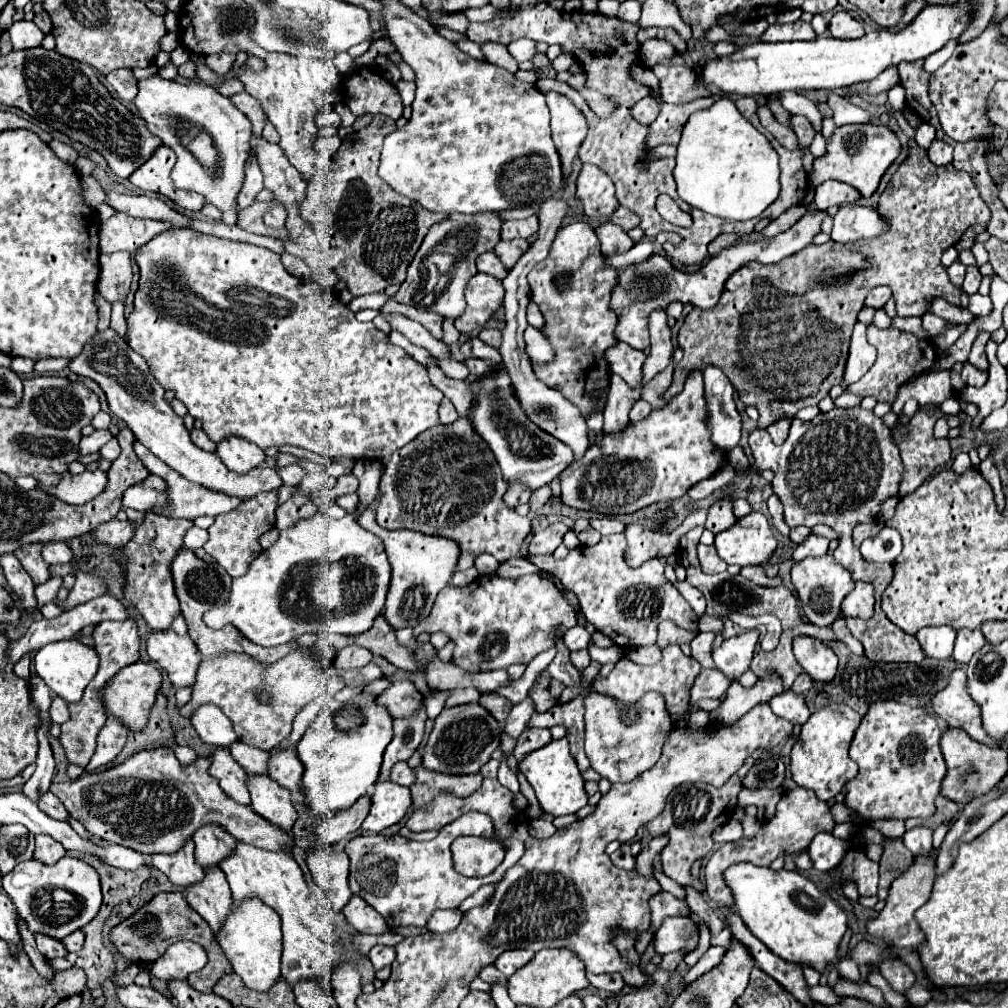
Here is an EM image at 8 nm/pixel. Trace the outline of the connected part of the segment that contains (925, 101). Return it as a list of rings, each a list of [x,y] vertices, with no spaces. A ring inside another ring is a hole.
[[[919,59],[915,63],[899,63],[899,75],[901,75],[901,85],[907,91],[907,107],[919,105],[921,107],[921,117],[931,123],[937,129],[937,139],[943,139],[947,143],[951,143],[951,139],[941,131],[939,119],[937,119],[937,111],[929,99],[929,73],[923,67],[925,59]]]

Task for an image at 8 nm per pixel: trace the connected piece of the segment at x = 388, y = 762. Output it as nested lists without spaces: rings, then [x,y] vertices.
[[[429,691],[427,697],[423,697],[423,703],[419,707],[419,711],[415,713],[415,717],[411,719],[393,719],[393,739],[385,749],[383,755],[383,767],[381,767],[381,777],[379,781],[385,781],[389,775],[389,769],[393,767],[393,763],[397,761],[407,761],[411,757],[411,753],[419,747],[421,739],[423,739],[423,727],[425,727],[425,703],[431,695],[437,693],[445,693],[447,697],[451,695],[451,691]]]

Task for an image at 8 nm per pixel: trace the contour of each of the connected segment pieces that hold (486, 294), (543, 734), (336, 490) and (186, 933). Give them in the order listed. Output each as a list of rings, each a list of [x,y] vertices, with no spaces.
[[[487,273],[473,275],[465,287],[467,309],[459,319],[455,319],[455,327],[463,335],[477,333],[503,305],[503,293],[503,285],[497,277]]]
[[[527,727],[519,739],[517,739],[517,747],[515,747],[515,759],[519,761],[523,755],[527,755],[527,751],[535,751],[535,747],[543,747],[547,745],[551,739],[549,729],[541,729],[541,727]]]
[[[353,473],[341,475],[341,477],[337,477],[337,485],[327,491],[327,497],[329,497],[331,501],[335,501],[335,499],[337,499],[339,495],[343,495],[343,493],[355,493],[355,491],[357,491],[357,485],[359,485],[359,481],[357,481],[357,477],[355,477]]]
[[[157,893],[137,913],[133,913],[129,919],[121,921],[119,925],[115,925],[109,931],[109,939],[111,939],[111,943],[115,945],[115,949],[119,951],[119,955],[125,961],[131,961],[131,963],[137,963],[137,965],[149,965],[149,963],[153,963],[175,941],[195,941],[195,943],[199,943],[205,949],[209,961],[207,961],[207,965],[201,971],[191,973],[187,977],[187,983],[195,991],[199,991],[199,993],[211,993],[213,983],[217,983],[217,979],[221,975],[231,973],[231,965],[227,963],[227,957],[219,951],[219,945],[215,945],[215,941],[213,941],[211,927],[201,919],[201,915],[197,915],[187,905],[183,893]]]

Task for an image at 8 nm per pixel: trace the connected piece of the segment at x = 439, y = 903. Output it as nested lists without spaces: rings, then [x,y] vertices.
[[[465,813],[453,823],[445,825],[439,835],[431,841],[417,843],[409,841],[401,835],[383,837],[381,843],[369,837],[355,837],[347,843],[345,853],[351,859],[351,873],[349,873],[349,887],[353,895],[365,899],[381,917],[387,921],[389,927],[425,927],[433,911],[437,909],[457,909],[463,899],[473,895],[479,887],[487,883],[497,883],[503,879],[505,871],[511,869],[523,857],[523,843],[515,839],[505,841],[505,859],[489,877],[483,879],[469,879],[455,871],[453,857],[451,857],[451,843],[459,835],[481,835],[489,837],[493,833],[493,823],[483,813]]]

